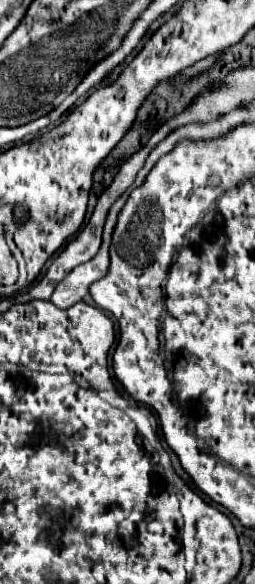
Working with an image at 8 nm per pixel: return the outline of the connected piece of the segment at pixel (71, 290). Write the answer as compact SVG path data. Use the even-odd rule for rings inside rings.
M102 243L102 249L98 251L98 257L94 257L94 261L88 261L86 265L78 265L78 269L74 269L74 273L70 273L66 281L60 281L56 285L56 291L50 299L56 307L68 309L74 303L82 301L84 295L88 293L88 287L106 275L110 265L108 247L110 243Z

